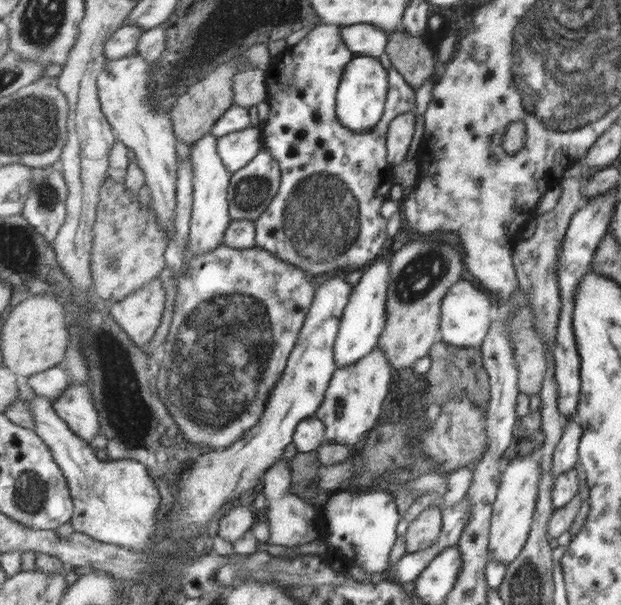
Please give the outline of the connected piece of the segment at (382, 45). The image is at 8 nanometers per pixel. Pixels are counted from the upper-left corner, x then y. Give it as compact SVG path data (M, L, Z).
M364 23L341 27L342 39L356 55L379 58L387 51L392 33L376 25Z

